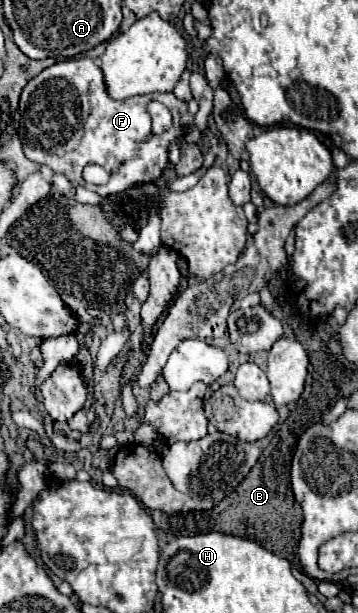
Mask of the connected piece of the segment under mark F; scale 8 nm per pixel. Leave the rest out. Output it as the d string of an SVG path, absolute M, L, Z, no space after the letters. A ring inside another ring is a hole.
M80 56L56 62L26 84L20 96L22 120L18 134L24 146L24 154L32 162L44 164L56 174L64 174L74 186L84 186L106 196L132 186L156 182L160 178L168 164L172 142L188 134L188 128L180 122L186 110L188 102L176 98L172 92L154 92L126 100L112 100L106 92L102 68L94 62L94 58ZM150 100L168 104L168 110L174 118L174 124L168 132L152 132L152 120L146 112ZM86 164L100 164L110 174L114 174L114 178L110 178L106 186L86 184L82 178L82 168Z

